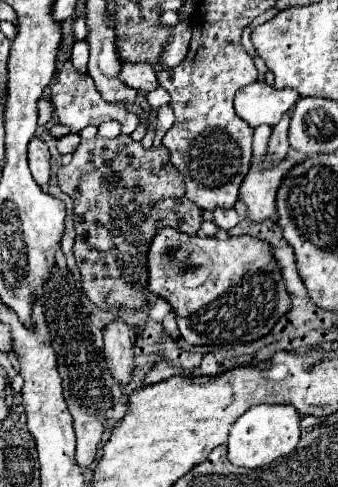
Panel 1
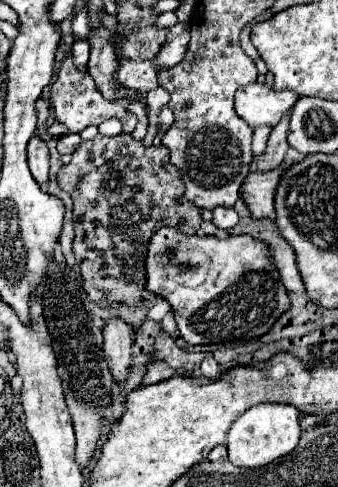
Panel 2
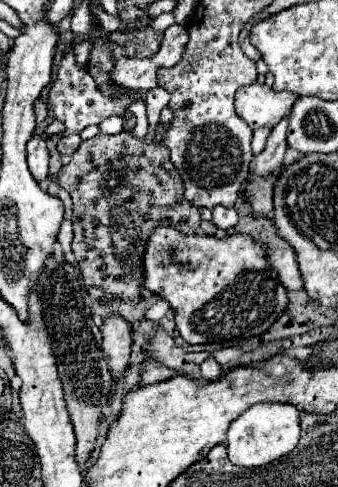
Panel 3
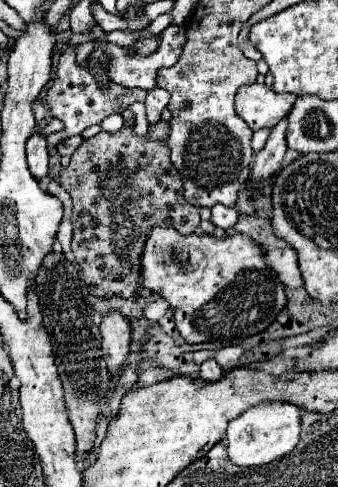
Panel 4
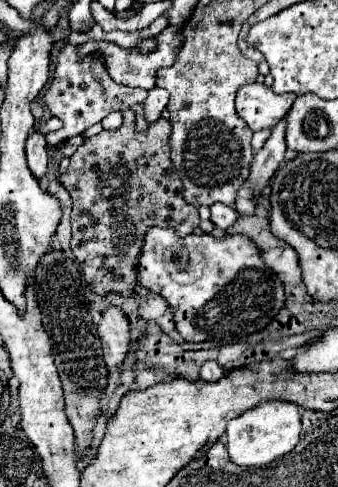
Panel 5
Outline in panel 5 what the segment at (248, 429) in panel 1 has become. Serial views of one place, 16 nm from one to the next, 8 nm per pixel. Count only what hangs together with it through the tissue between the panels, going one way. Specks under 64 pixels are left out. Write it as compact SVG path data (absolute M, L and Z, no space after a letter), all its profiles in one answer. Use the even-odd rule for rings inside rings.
M270 400L262 402L252 410L246 410L238 418L228 422L226 428L226 448L238 466L264 466L272 460L288 454L300 436L300 408L292 402Z

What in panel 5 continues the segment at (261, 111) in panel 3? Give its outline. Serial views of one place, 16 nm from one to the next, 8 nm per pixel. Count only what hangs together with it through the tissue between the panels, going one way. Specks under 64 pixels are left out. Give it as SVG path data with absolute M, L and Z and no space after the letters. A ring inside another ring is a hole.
M246 84L236 94L236 112L254 130L274 128L292 108L296 94L276 94L266 84Z

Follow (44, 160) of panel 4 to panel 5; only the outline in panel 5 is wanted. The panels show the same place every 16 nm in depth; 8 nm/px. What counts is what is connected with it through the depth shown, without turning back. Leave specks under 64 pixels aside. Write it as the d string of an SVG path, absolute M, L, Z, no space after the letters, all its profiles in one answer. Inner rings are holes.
M32 132L32 134L28 136L28 140L26 140L26 158L28 158L30 172L32 172L36 178L42 178L44 172L46 172L46 164L48 164L44 134Z

